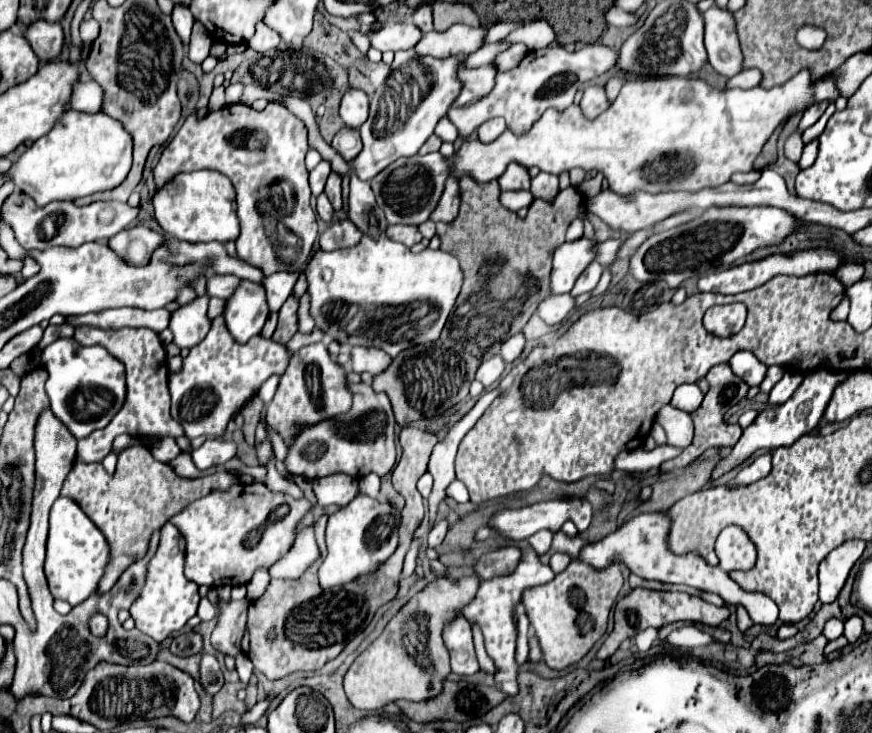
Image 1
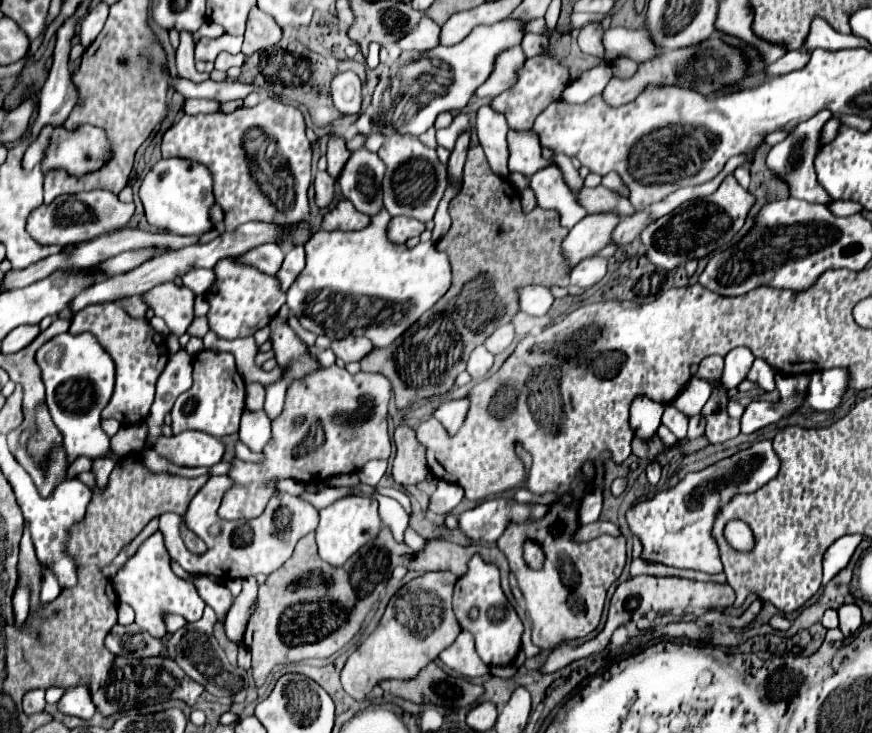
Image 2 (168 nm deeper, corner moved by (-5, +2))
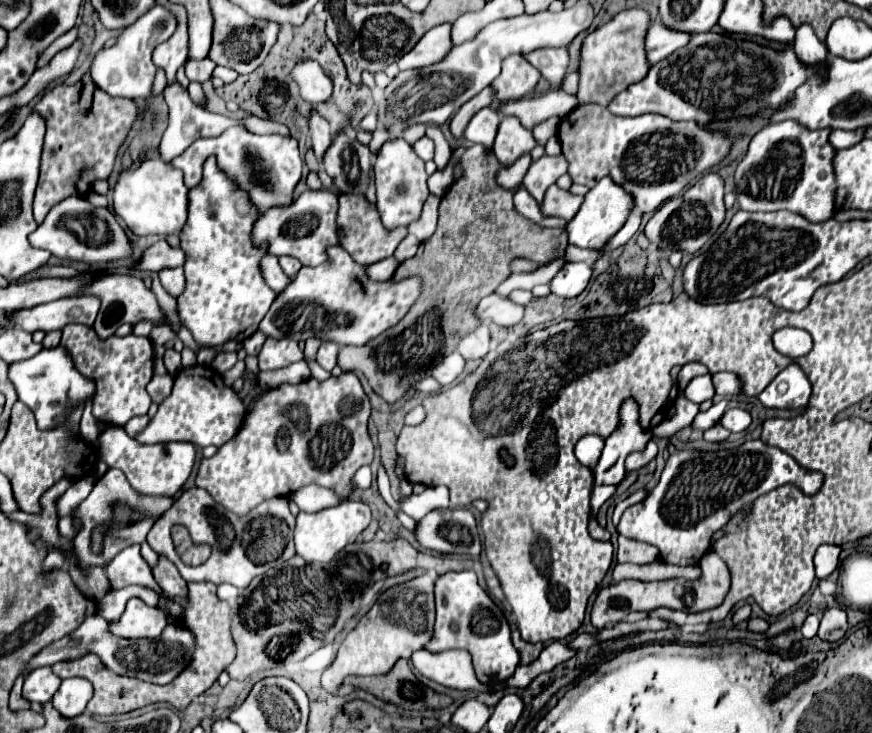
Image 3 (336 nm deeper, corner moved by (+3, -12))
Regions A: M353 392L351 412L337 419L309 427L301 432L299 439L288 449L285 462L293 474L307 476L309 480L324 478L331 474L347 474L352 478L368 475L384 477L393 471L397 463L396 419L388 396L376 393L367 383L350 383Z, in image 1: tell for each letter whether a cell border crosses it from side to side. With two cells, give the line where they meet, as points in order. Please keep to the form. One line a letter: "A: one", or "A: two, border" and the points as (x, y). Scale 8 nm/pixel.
A: one

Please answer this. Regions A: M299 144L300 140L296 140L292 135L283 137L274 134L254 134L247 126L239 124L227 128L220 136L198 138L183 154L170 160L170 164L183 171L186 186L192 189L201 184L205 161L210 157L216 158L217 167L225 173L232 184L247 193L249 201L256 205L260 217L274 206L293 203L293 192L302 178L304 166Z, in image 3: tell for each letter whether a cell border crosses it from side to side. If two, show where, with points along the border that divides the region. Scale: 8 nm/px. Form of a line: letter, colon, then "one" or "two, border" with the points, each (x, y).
A: one

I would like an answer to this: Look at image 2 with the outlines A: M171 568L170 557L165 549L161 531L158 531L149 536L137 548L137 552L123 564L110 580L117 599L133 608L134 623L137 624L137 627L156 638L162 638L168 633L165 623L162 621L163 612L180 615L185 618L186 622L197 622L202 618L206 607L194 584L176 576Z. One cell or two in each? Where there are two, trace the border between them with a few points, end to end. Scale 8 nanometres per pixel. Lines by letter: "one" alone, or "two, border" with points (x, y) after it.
A: one

